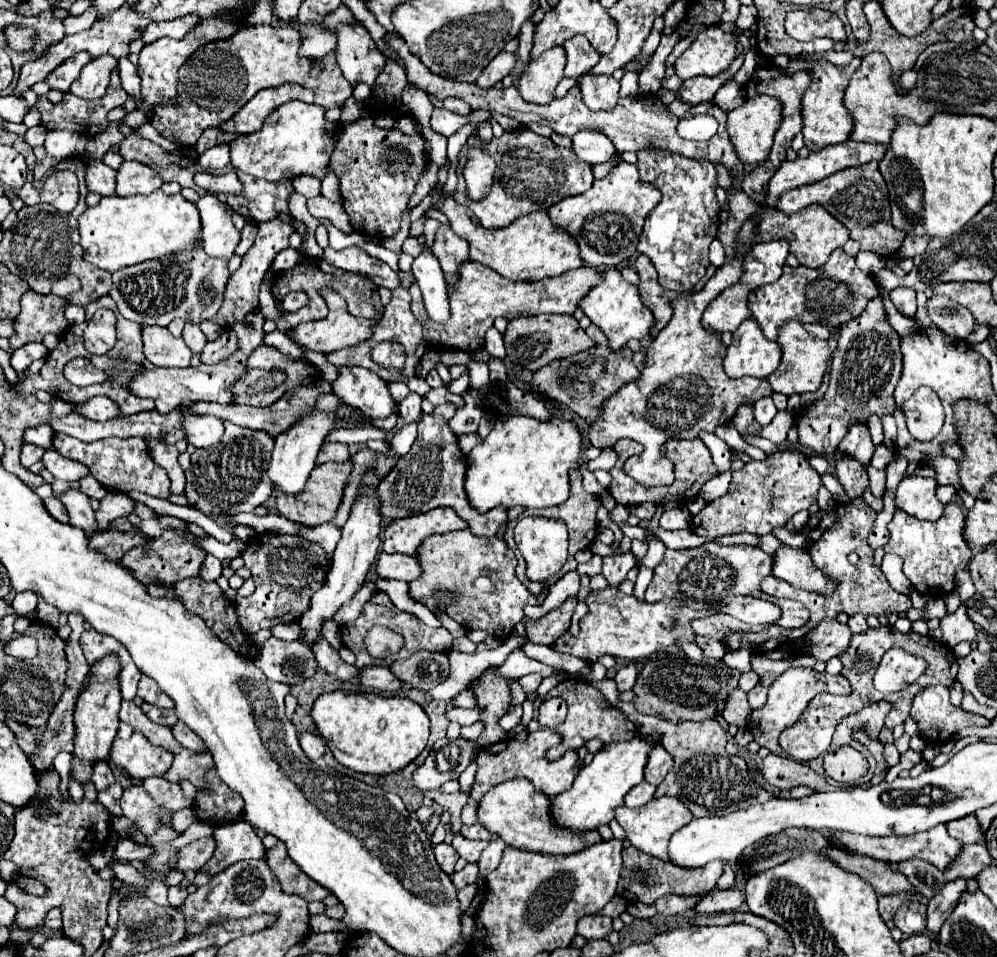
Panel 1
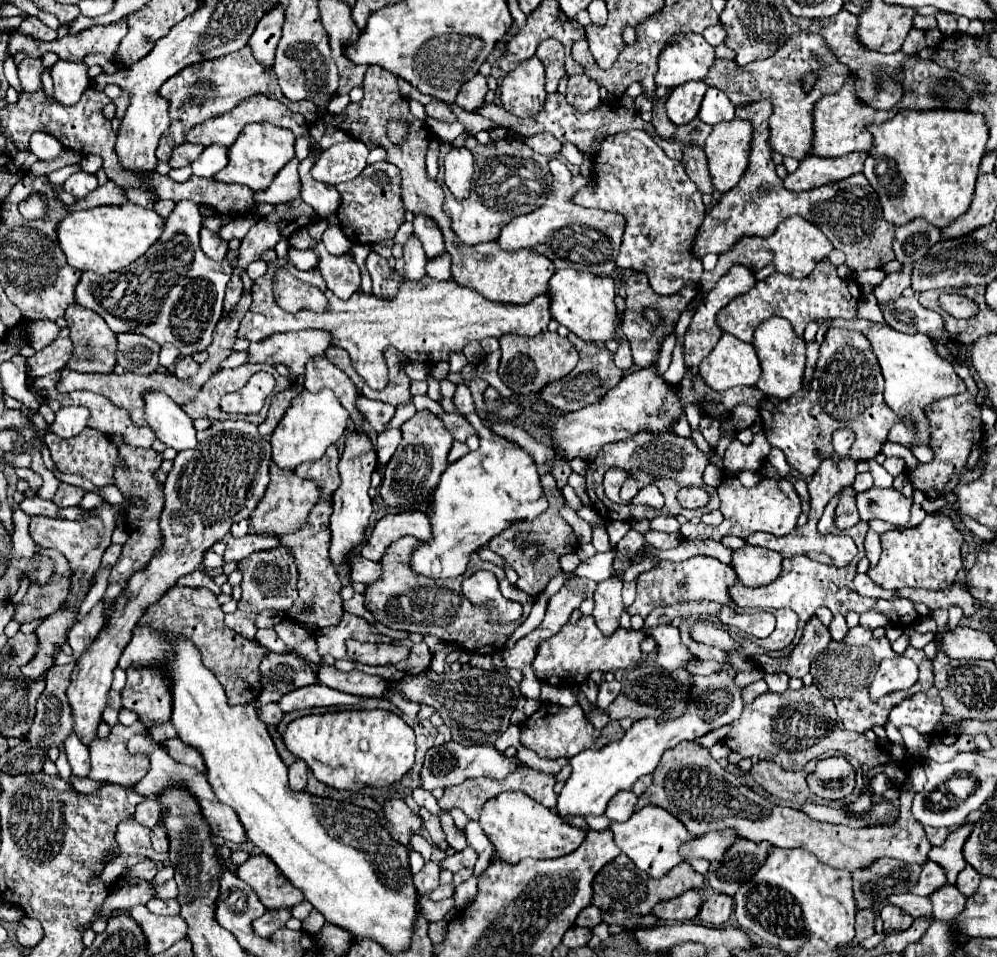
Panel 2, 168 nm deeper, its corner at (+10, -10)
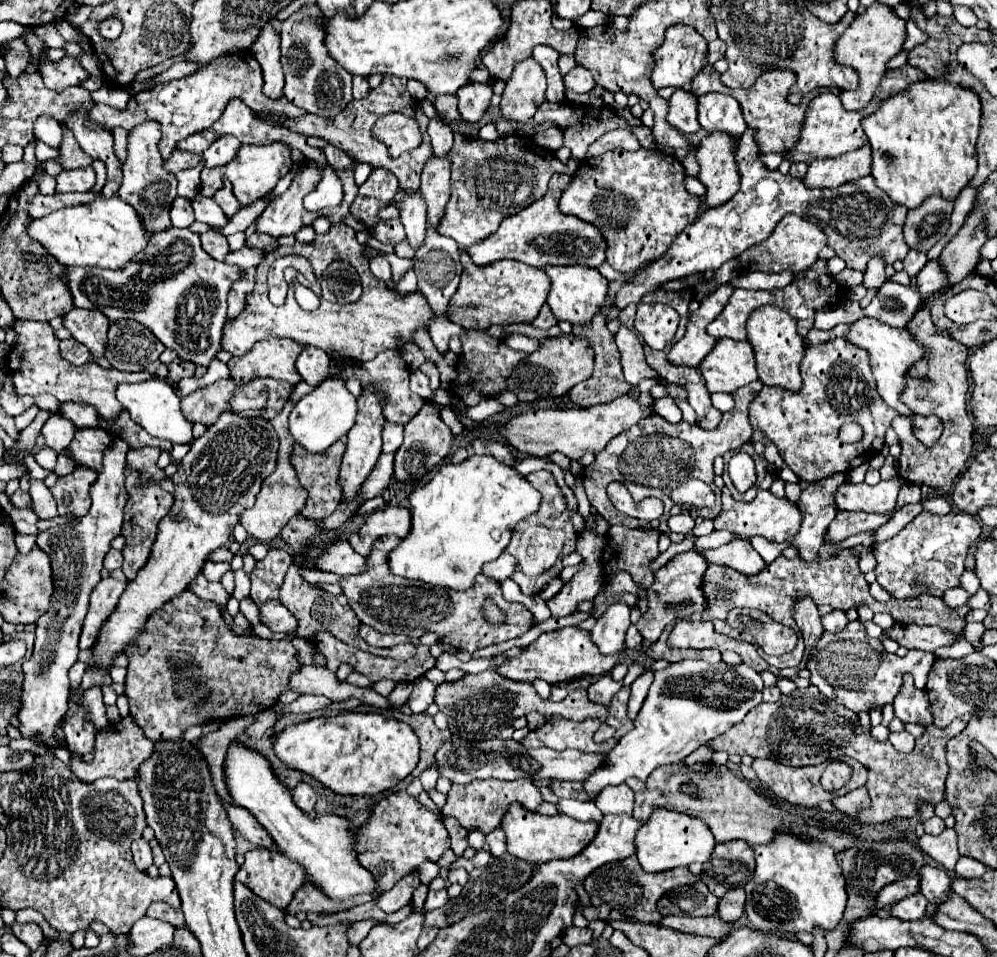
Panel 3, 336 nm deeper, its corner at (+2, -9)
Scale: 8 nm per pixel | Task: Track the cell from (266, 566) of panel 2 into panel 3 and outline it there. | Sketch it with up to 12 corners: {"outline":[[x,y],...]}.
{"outline":[[270,548],[256,562],[250,598],[256,606],[278,600],[292,556]]}

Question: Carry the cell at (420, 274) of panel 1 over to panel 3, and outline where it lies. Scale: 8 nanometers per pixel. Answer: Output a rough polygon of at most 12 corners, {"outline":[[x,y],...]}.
{"outline":[[420,192],[398,204],[414,250],[426,236],[426,204]]}

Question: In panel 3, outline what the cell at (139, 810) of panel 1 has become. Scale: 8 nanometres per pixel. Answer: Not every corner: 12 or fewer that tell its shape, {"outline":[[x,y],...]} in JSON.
{"outline":[[148,840],[132,842],[132,856],[138,870],[152,864],[152,848]]}

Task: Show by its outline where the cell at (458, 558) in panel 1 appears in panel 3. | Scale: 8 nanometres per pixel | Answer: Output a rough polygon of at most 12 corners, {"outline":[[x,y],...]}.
{"outline":[[400,536],[376,540],[368,570],[340,586],[360,622],[466,652],[490,646],[472,588],[390,572]]}

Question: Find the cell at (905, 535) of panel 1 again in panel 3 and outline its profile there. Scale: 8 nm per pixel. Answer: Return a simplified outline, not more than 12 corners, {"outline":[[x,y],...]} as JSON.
{"outline":[[920,512],[872,548],[894,598],[960,584],[970,514]]}

